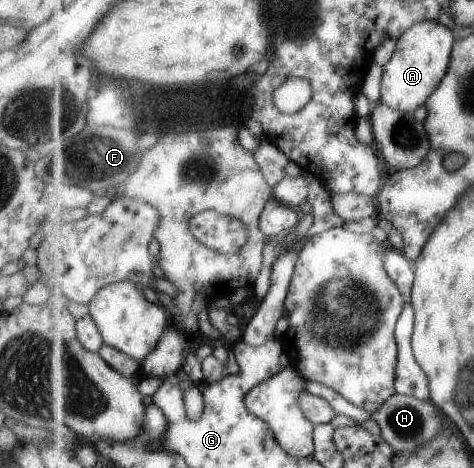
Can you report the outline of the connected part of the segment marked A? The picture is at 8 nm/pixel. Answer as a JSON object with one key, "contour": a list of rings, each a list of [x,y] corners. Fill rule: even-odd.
{"contour":[[[426,20],[424,23],[414,25],[410,31],[406,31],[398,40],[391,60],[385,65],[383,97],[381,101],[386,103],[386,105],[390,105],[396,111],[402,111],[402,113],[414,113],[419,107],[427,105],[430,97],[438,91],[442,81],[448,75],[457,41],[456,33],[450,27],[442,25],[439,21]]]}

